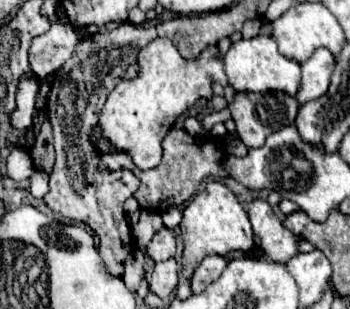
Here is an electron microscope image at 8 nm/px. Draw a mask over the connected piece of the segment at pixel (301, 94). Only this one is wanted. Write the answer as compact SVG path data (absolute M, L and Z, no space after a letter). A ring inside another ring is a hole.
M318 49L302 65L302 79L300 79L300 89L296 93L296 101L300 105L304 105L306 101L312 101L312 99L326 95L332 71L334 71L332 53L326 49Z

